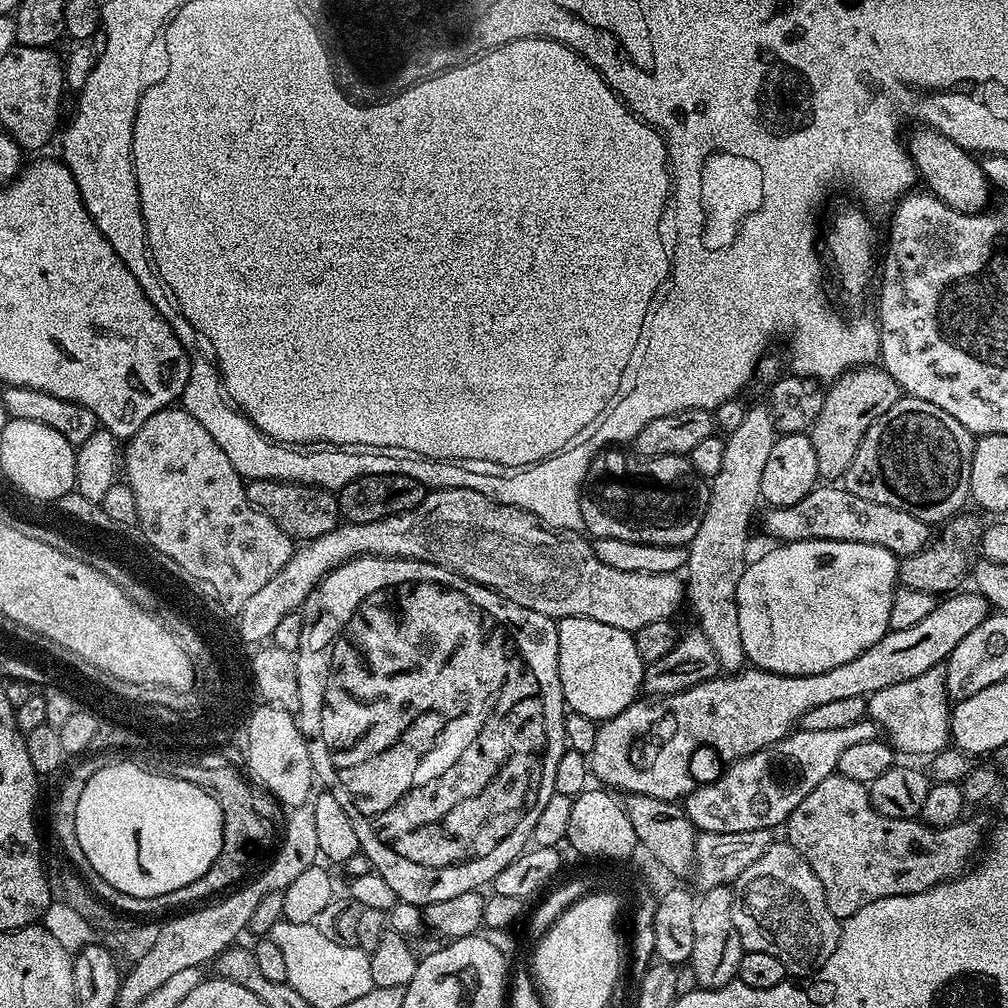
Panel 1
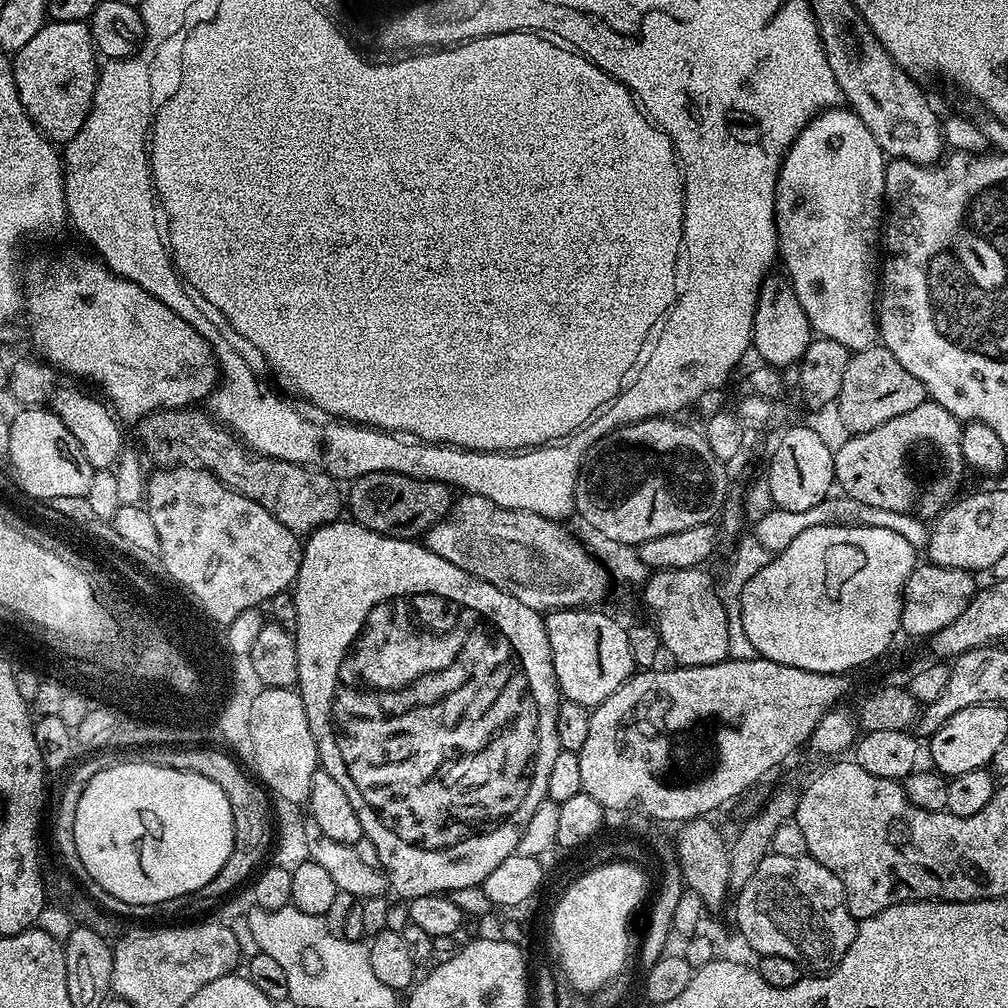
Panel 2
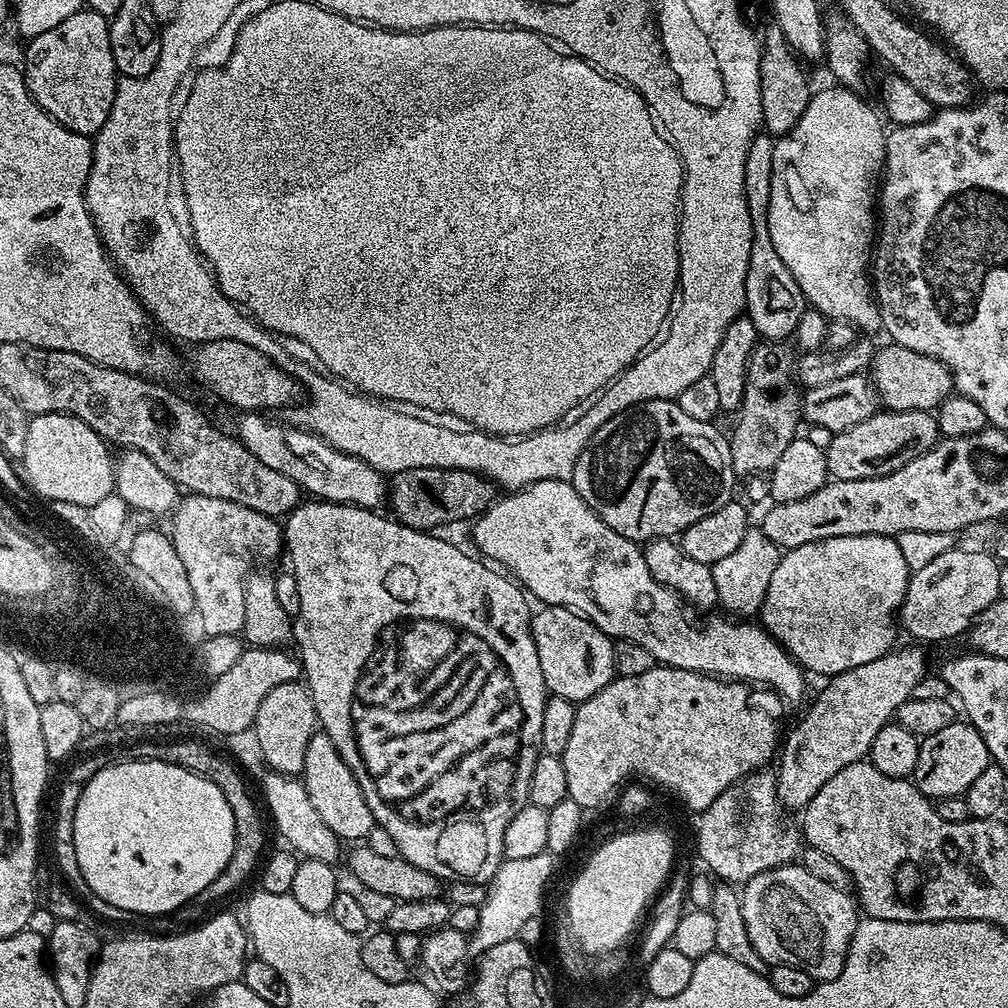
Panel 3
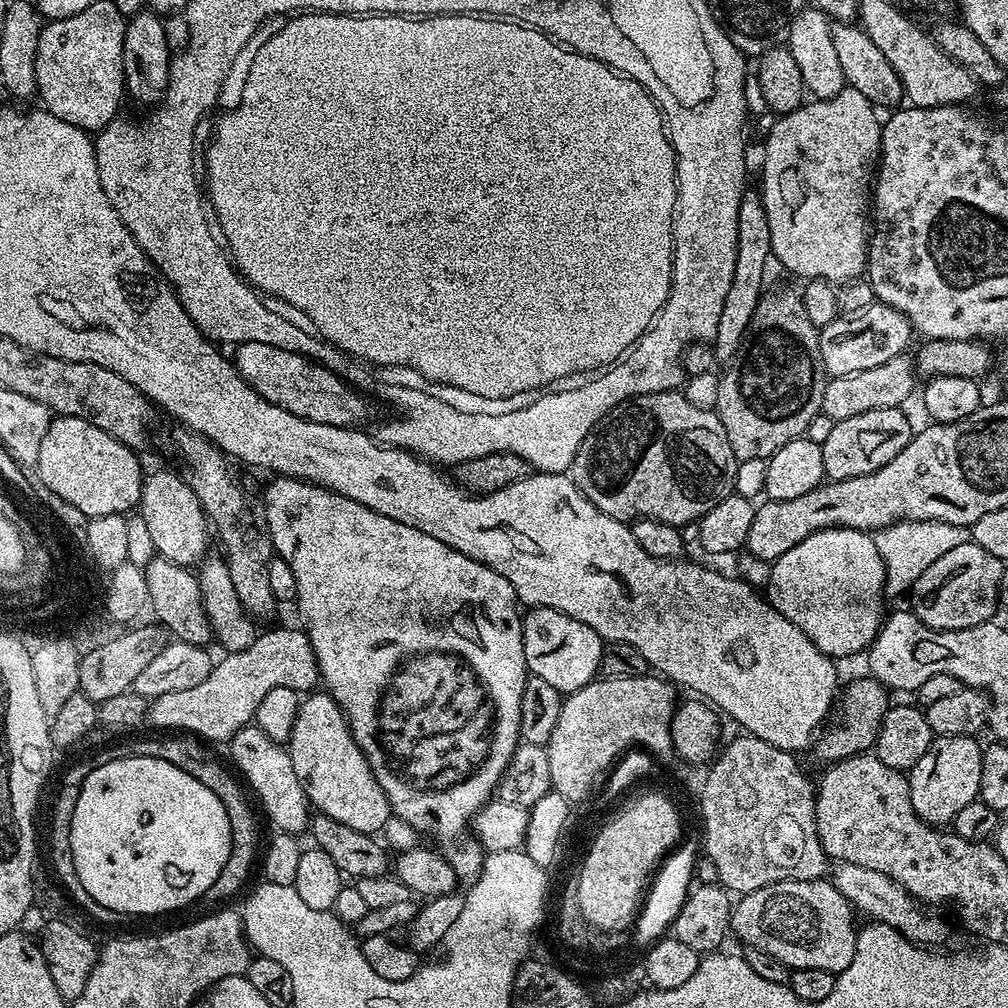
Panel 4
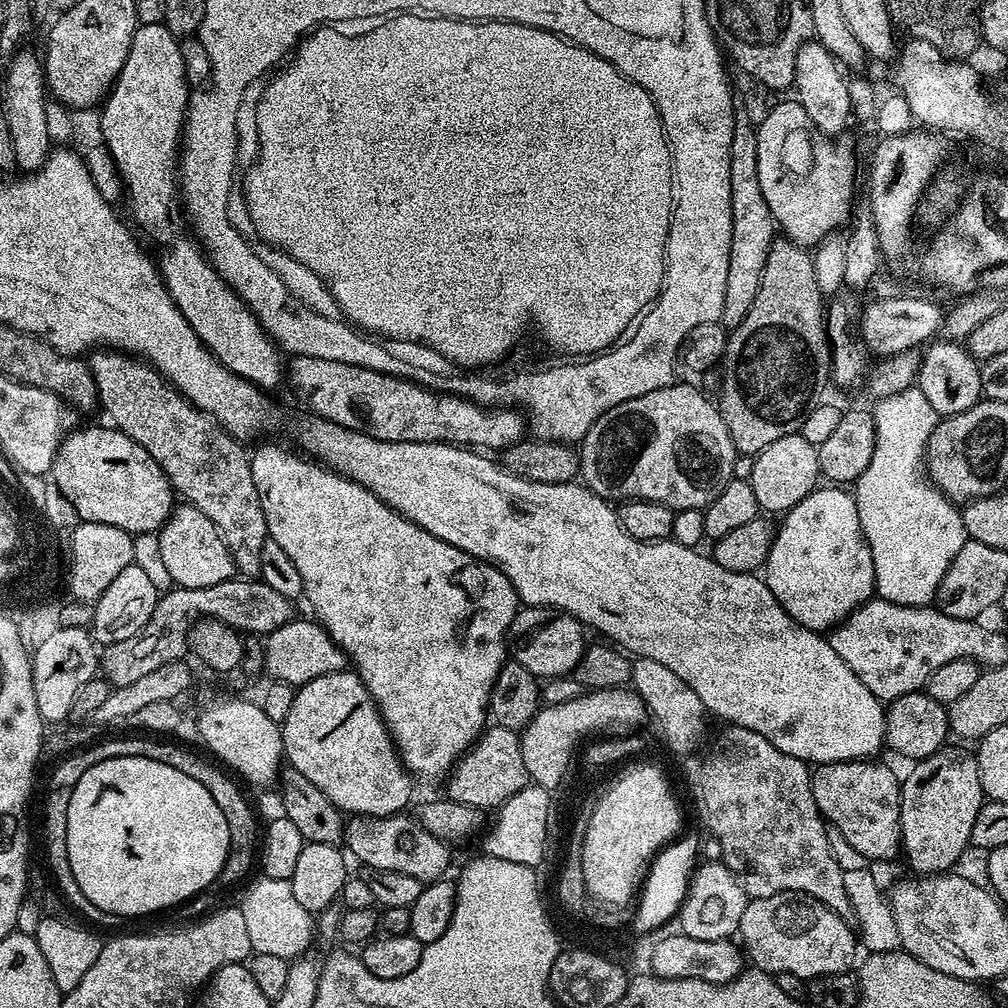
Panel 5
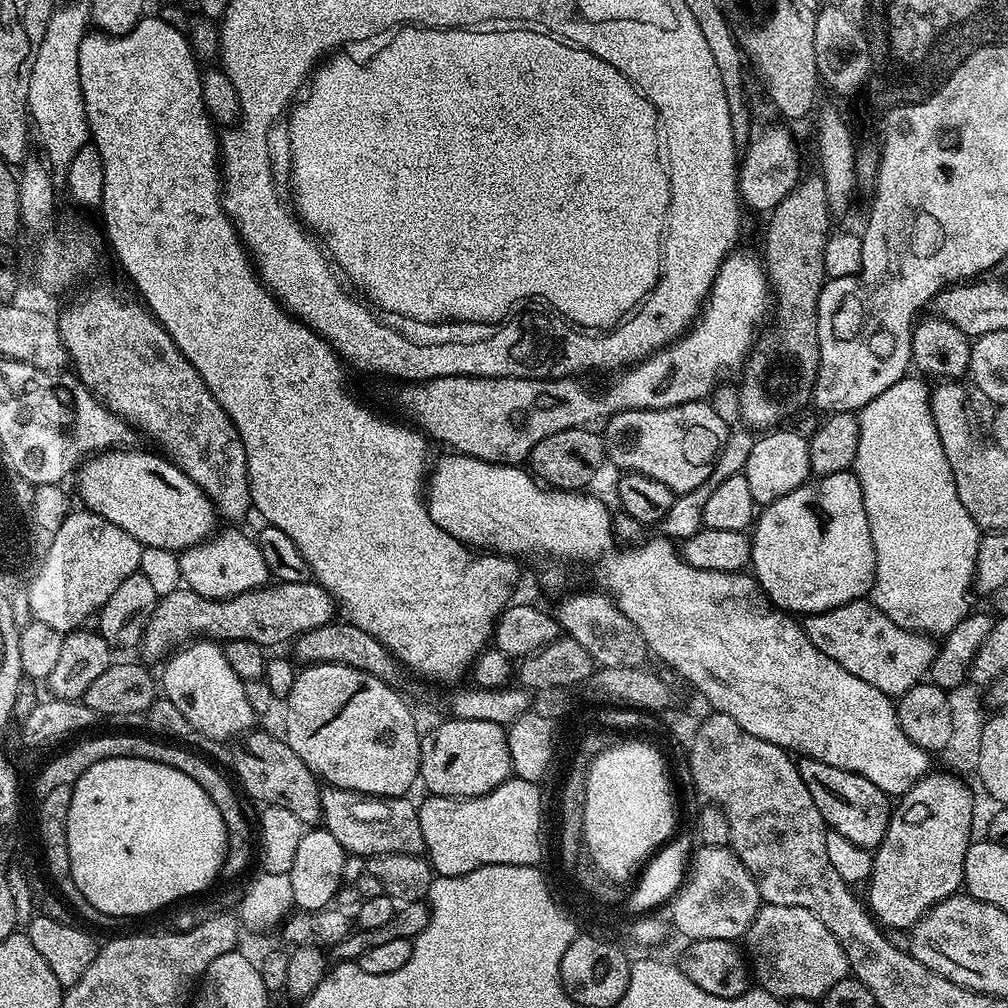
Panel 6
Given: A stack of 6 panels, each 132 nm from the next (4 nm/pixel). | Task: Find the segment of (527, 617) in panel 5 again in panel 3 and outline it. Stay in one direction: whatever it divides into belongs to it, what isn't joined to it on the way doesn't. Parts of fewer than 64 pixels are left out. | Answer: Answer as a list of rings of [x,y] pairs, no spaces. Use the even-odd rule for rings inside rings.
[[[549,604],[532,617],[532,637],[549,693],[573,702],[588,700],[616,676],[614,640],[579,612]]]

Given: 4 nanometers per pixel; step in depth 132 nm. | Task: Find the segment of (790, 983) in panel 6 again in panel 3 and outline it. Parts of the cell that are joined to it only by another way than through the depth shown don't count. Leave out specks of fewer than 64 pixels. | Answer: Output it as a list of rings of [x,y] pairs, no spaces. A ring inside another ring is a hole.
[[[796,862],[750,878],[743,885],[740,900],[746,933],[754,950],[769,965],[789,964],[806,970],[813,981],[838,978],[858,923],[857,901],[848,895],[845,889],[822,882],[822,878]]]

